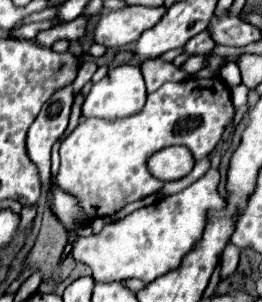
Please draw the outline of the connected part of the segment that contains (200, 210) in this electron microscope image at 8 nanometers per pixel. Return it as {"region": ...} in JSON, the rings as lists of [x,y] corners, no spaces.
{"region":[[[210,168],[200,180],[196,180],[186,190],[166,196],[152,206],[140,208],[116,224],[106,224],[98,236],[80,236],[72,246],[72,256],[92,268],[92,278],[96,282],[114,282],[140,278],[152,282],[158,276],[178,268],[182,258],[200,240],[206,224],[208,210],[222,210],[226,200],[218,194],[220,174]]]}

